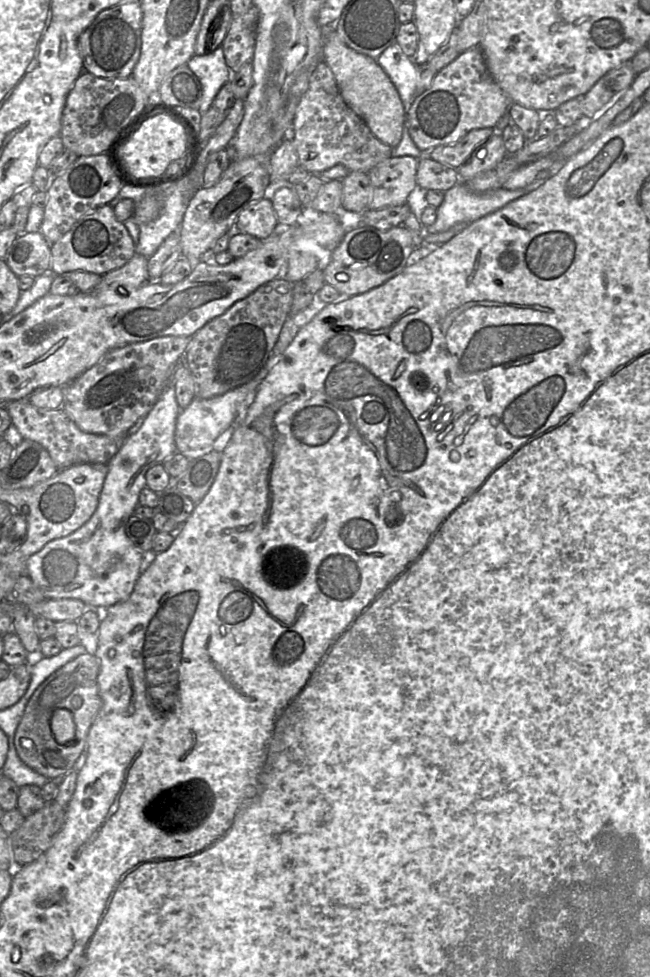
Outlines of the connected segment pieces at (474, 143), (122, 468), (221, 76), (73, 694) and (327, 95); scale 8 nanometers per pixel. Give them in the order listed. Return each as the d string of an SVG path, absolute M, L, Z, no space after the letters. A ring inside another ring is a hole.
M495 128L474 129L453 144L437 146L428 155L431 159L458 169L466 163L472 154L482 146L495 132Z
M173 383L168 384L150 413L127 436L125 442L108 462L108 472L99 496L97 508L91 518L71 534L49 541L29 557L26 575L40 588L45 599L72 598L83 601L87 606L110 607L129 597L141 574L143 551L135 547L125 532L125 525L139 505L139 494L146 487L145 474L156 464L163 464L177 453L175 428L179 407Z
M221 46L207 55L194 55L187 66L197 76L202 87L199 107L201 116L207 113L220 89L231 80L232 72L226 64Z
M81 654L47 677L27 702L14 736L15 748L24 764L49 780L63 778L78 759L84 758L88 733L101 707L99 670L100 662L95 655ZM57 708L68 709L73 714L75 735L69 743L65 743L64 737L58 736L56 740L52 735L50 719Z
M324 60L316 65L308 90L297 106L287 138L293 139L299 165L310 174L322 173L339 164L345 166L349 173L368 173L380 162L392 157L392 148L376 138L366 123L344 102L334 74Z

